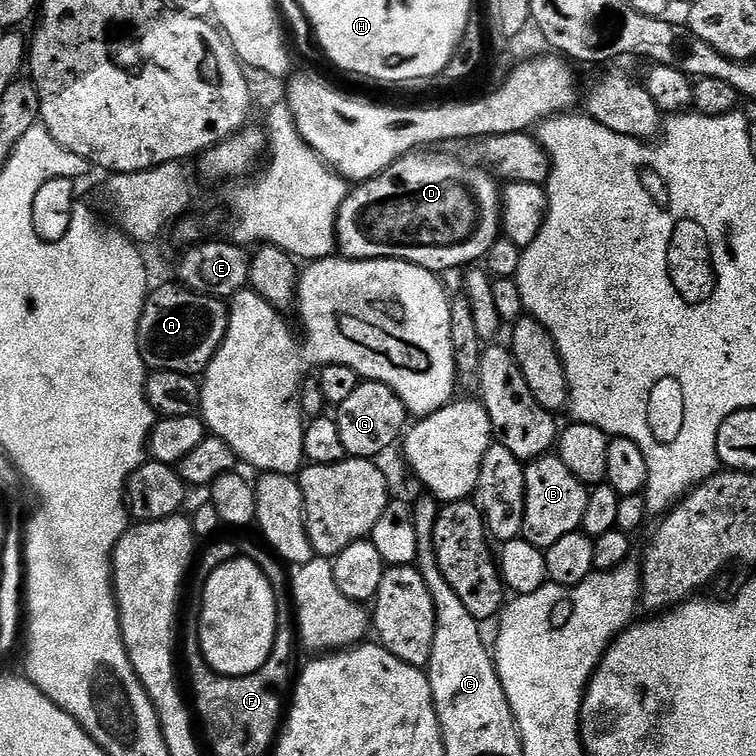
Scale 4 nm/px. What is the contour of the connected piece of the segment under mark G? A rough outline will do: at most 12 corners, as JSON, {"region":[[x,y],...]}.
{"region":[[360,382],[335,409],[346,457],[376,460],[410,414],[390,386]]}

